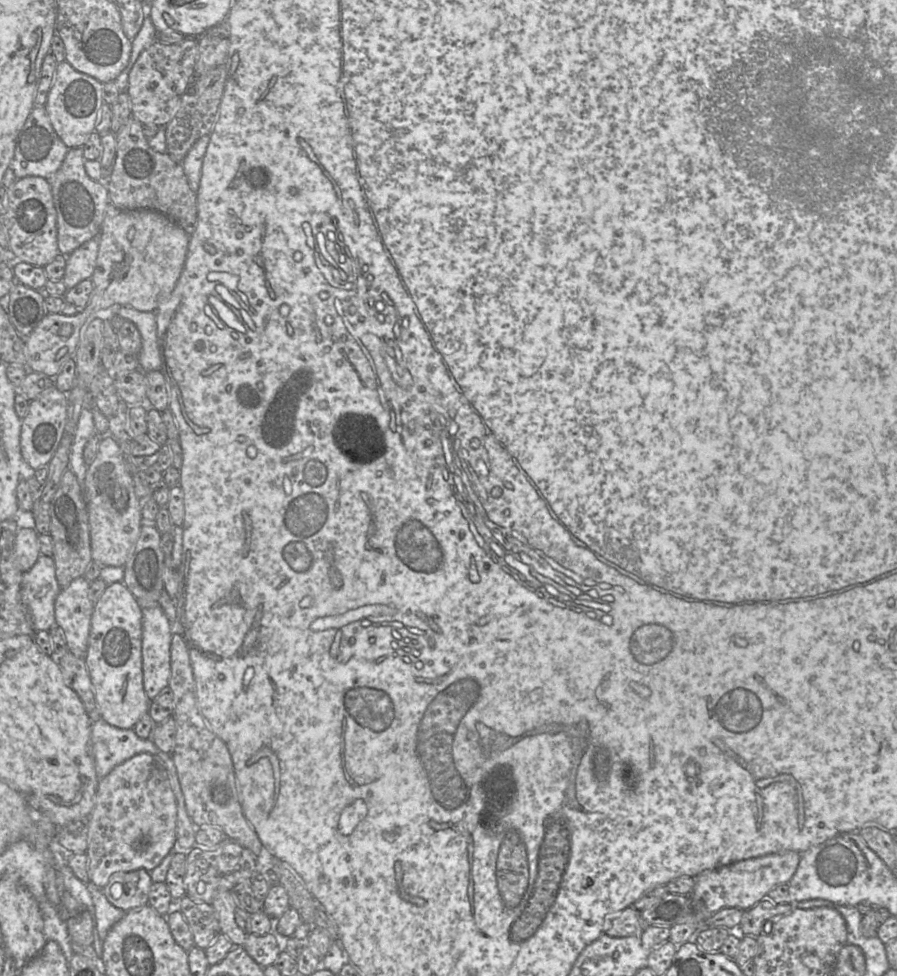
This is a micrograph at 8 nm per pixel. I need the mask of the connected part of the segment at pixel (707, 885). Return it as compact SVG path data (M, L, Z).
M796 851L772 853L705 870L692 877L694 887L689 896L693 900L694 921L672 926L669 941L677 946L685 942L696 944L697 931L713 914L724 908L738 908L743 911L752 908L766 898L771 889L789 883L797 870L800 858L801 853Z

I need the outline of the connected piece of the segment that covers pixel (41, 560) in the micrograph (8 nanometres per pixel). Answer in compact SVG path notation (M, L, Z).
M40 554L35 565L23 573L21 599L27 607L35 631L49 631L55 624L55 600L61 588L56 579L54 559Z

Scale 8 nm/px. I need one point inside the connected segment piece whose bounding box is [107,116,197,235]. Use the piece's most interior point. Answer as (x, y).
(140, 178)

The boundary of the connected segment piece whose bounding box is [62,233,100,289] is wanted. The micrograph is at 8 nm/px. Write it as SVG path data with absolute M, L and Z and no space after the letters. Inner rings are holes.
M100 233L66 256L63 283L71 289L85 279L91 279L96 266Z

